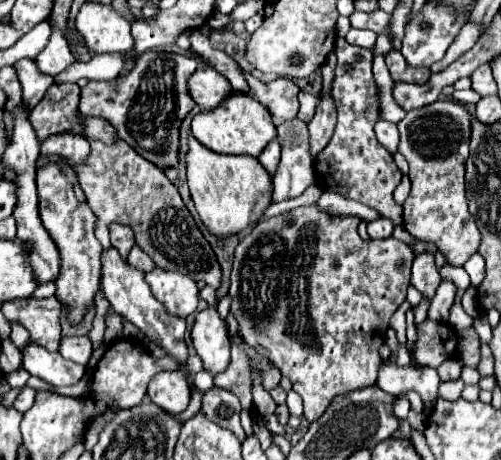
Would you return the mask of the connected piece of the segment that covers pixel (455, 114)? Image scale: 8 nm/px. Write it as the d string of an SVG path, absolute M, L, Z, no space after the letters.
M438 100L430 106L412 110L398 122L400 148L398 152L410 164L412 190L404 206L404 228L418 240L434 242L452 266L462 266L480 244L476 220L466 204L466 158L470 154L470 118L474 116L468 104L456 100Z

